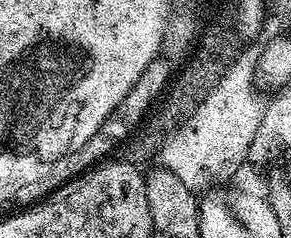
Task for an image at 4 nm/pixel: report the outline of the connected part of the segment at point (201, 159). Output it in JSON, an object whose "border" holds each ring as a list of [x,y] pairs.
{"border":[[[246,47],[249,47],[246,51],[236,52],[233,62],[211,93],[207,93],[199,109],[195,109],[195,113],[191,113],[161,147],[160,166],[175,173],[175,177],[195,193],[212,188],[209,187],[212,183],[227,182],[241,166],[246,166],[249,158],[251,137],[255,137],[255,129],[259,129],[263,98],[257,77],[261,47]]]}

